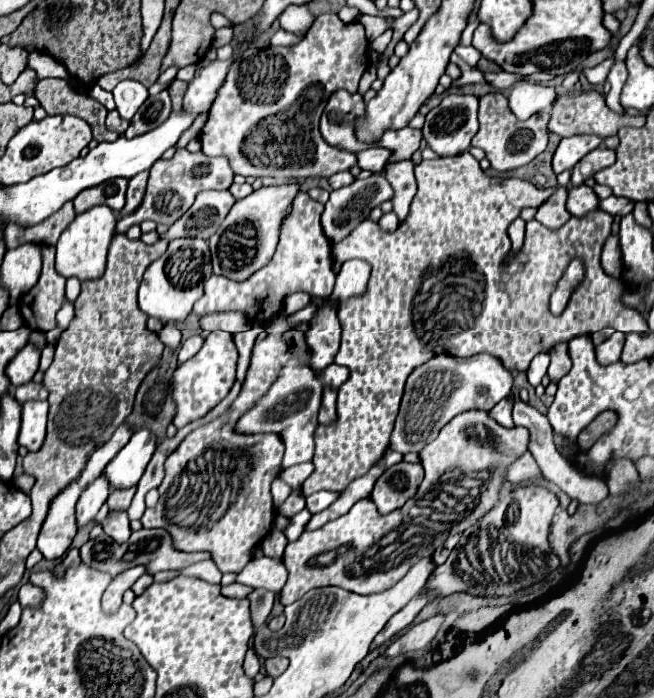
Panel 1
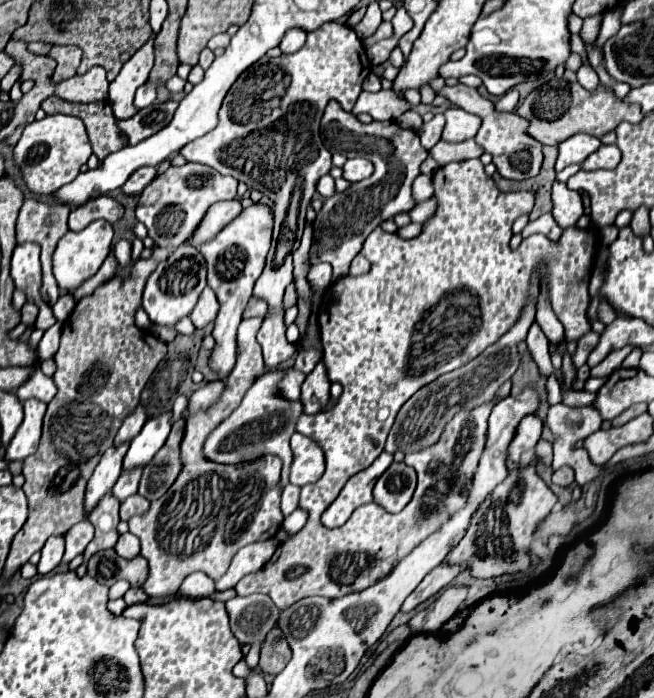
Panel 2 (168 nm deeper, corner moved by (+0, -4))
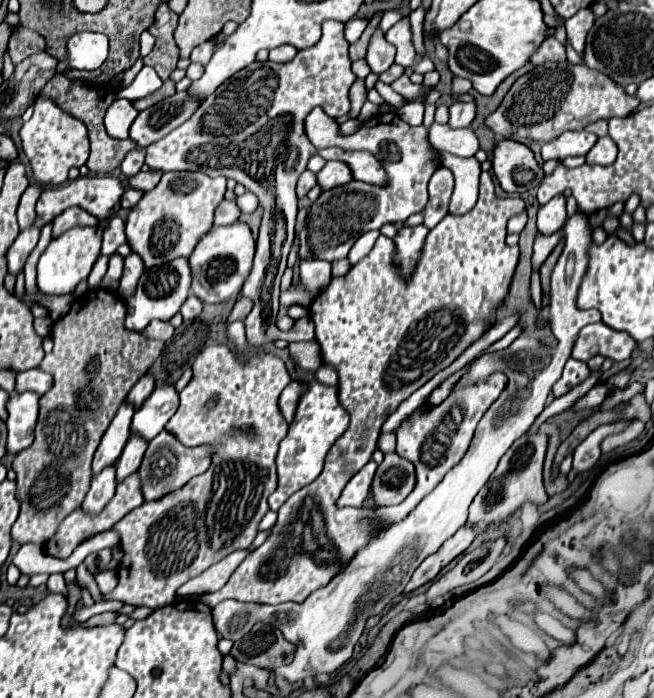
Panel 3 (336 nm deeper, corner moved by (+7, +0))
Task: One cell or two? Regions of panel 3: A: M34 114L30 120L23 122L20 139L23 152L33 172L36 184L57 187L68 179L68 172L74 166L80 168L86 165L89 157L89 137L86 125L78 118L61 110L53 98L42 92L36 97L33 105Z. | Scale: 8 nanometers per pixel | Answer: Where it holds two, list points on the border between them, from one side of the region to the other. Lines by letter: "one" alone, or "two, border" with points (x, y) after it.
A: one

